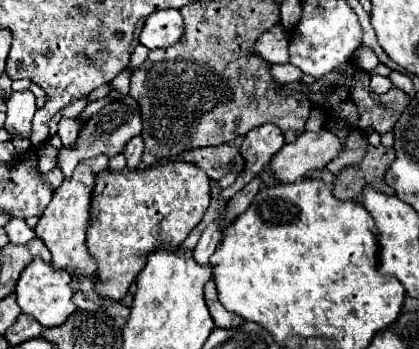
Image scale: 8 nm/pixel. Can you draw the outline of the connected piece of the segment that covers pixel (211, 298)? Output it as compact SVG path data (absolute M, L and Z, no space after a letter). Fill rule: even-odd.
M208 281L208 283L206 283L206 305L208 305L208 309L210 309L210 315L212 315L214 323L216 323L216 327L220 327L220 329L234 329L234 327L238 327L238 325L244 323L242 317L238 317L238 315L234 315L234 313L228 313L228 311L220 305L214 281Z

